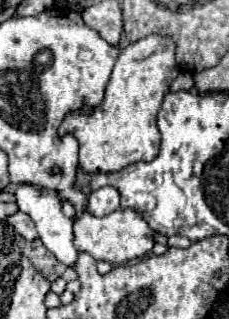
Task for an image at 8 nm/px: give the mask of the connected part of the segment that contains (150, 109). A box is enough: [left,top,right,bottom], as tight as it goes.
[58,35,178,175]

